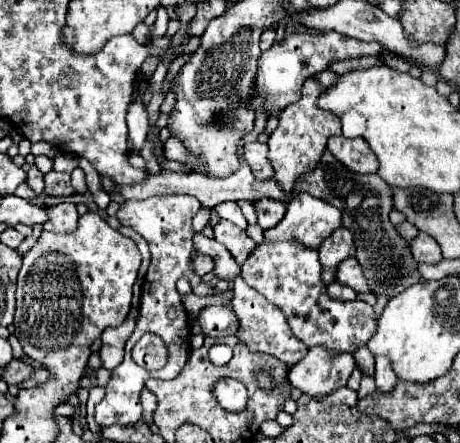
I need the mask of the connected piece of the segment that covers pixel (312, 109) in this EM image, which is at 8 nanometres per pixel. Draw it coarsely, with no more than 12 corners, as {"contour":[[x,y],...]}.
{"contour":[[312,78],[302,98],[280,112],[268,160],[292,194],[314,170],[340,118],[316,106],[324,90]]}

